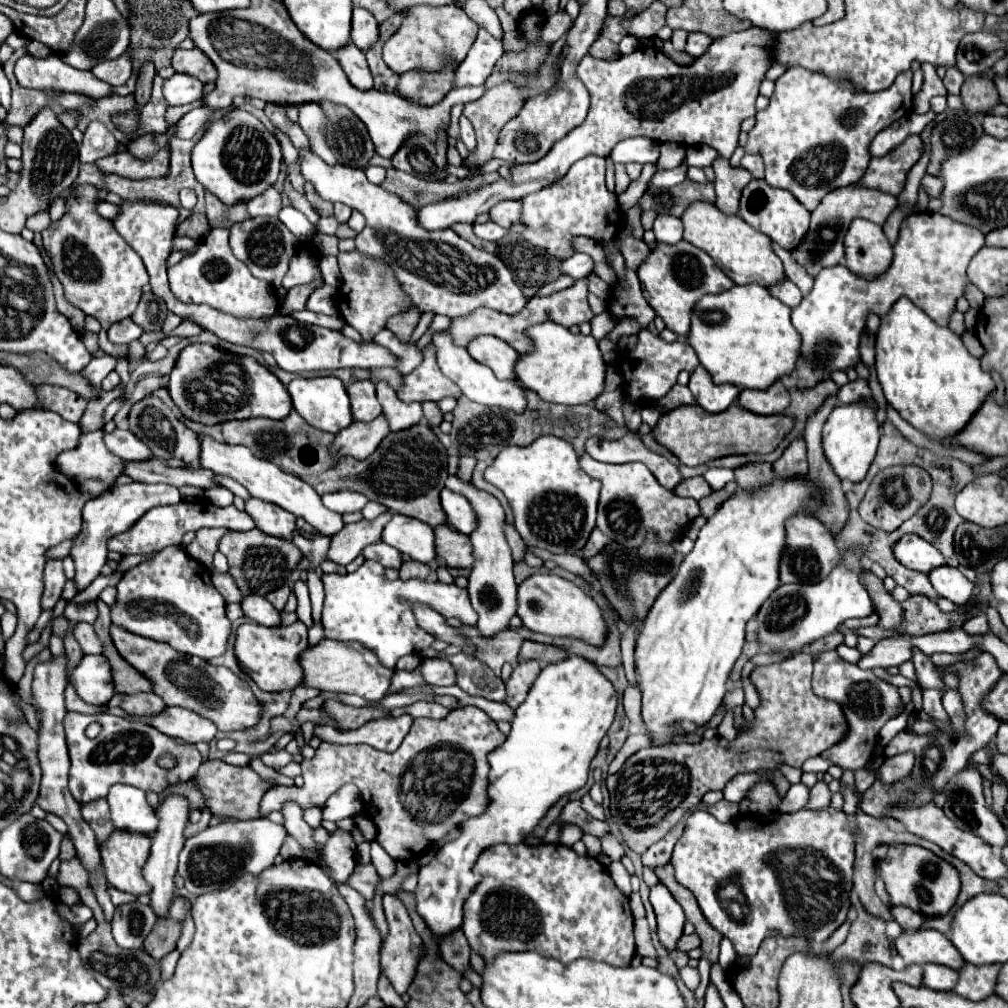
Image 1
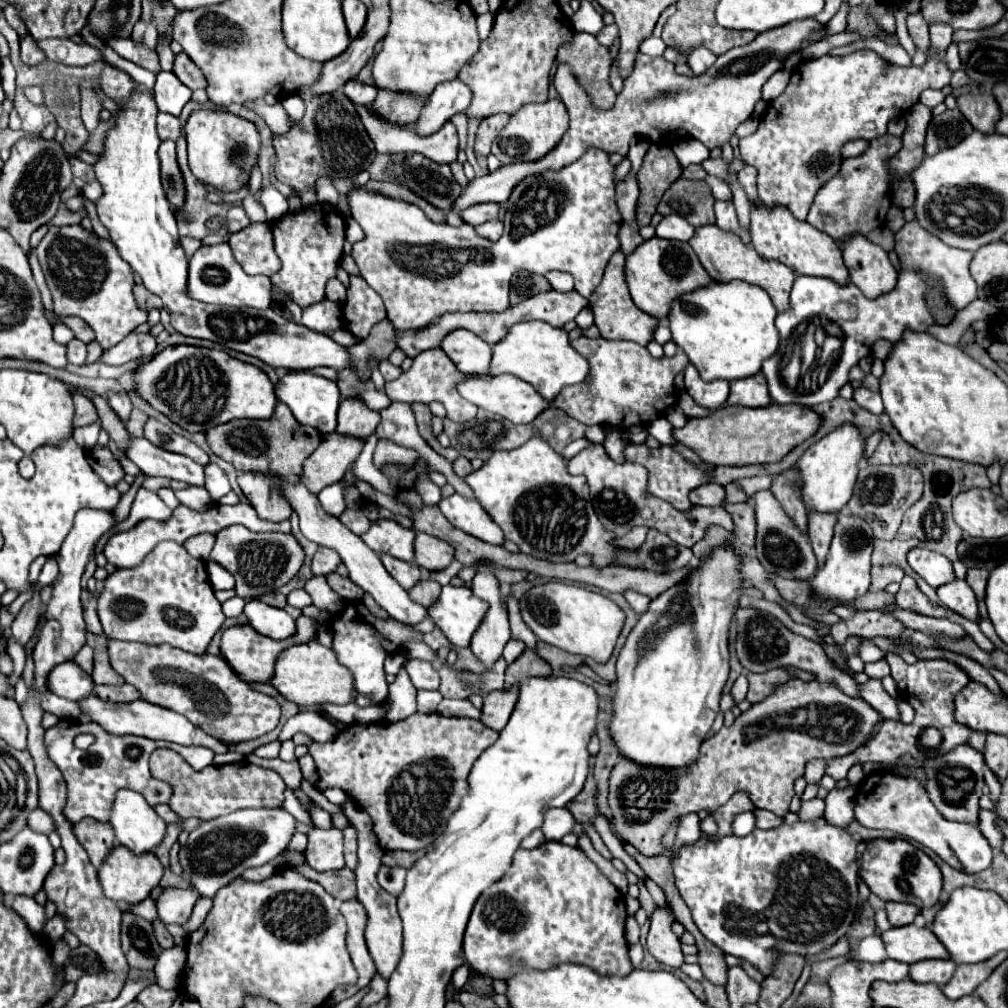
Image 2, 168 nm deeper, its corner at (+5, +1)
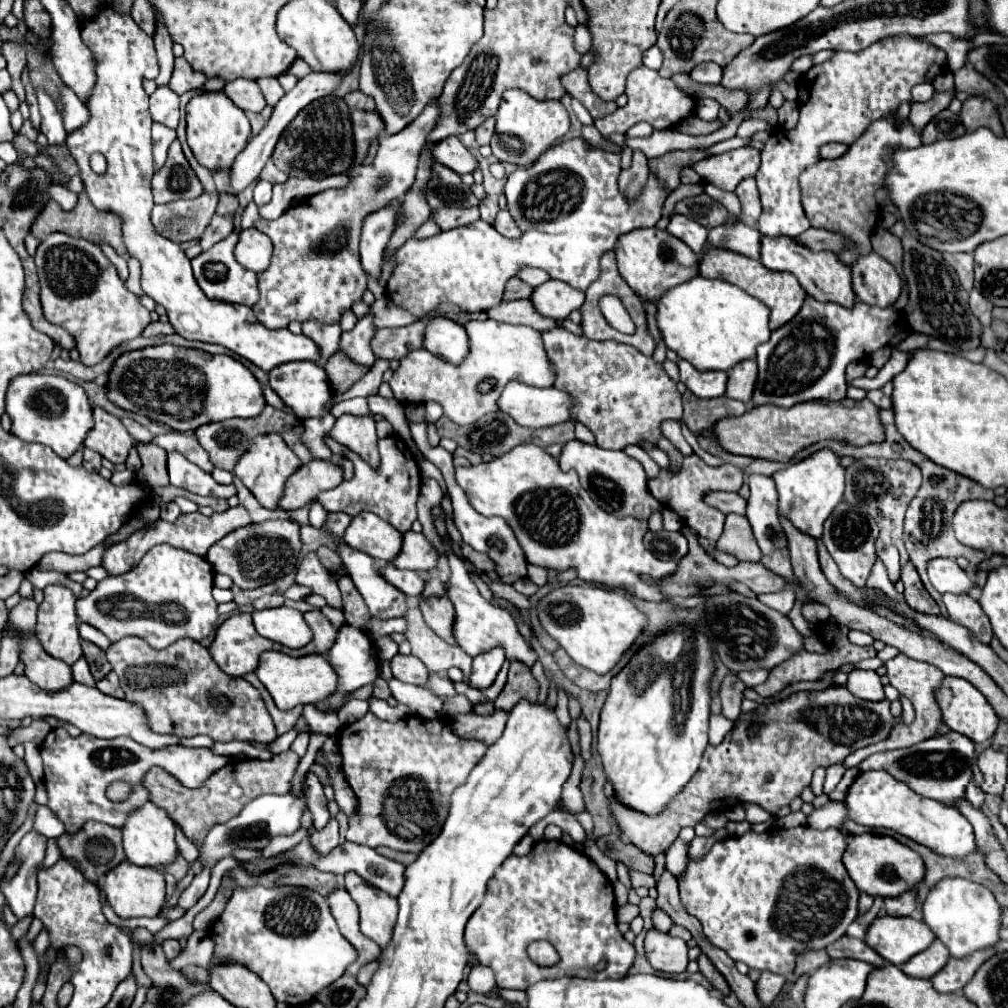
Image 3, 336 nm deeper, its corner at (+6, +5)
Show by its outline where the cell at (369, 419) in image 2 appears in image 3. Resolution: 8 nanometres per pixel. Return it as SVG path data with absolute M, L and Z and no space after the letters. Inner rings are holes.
M342 415L336 419L330 437L362 455L370 465L378 465L376 421L374 415Z

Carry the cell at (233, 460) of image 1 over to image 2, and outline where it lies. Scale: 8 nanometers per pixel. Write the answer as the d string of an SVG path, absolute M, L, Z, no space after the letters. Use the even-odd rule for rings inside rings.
M283 479L283 485L281 485L281 487L283 487L283 495L291 501L293 511L299 515L301 533L303 533L309 541L313 541L313 543L317 543L317 545L321 545L321 547L335 549L335 551L339 553L339 557L341 557L341 563L343 563L343 565L347 567L347 571L349 571L349 579L351 579L357 587L361 587L365 593L369 593L369 595L375 599L375 603L377 603L381 609L385 609L385 611L389 613L391 619L401 621L401 623L405 623L405 625L415 625L415 623L419 623L419 621L427 615L427 609L425 609L423 605L411 601L409 593L385 571L385 567L383 567L379 555L375 555L371 549L367 549L367 545L363 545L363 539L357 537L355 533L351 533L349 529L345 529L345 525L337 521L337 517L327 515L327 513L321 509L317 497L311 495L311 493L305 489L305 485L301 485L299 481L287 481L287 479Z

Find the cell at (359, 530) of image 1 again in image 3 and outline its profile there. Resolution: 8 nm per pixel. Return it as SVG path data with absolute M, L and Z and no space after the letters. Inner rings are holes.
M308 553L300 561L298 573L296 573L296 583L310 587L314 593L324 597L330 607L342 609L342 599L340 599L340 591L338 591L334 573L322 565L322 561L318 559L316 553Z

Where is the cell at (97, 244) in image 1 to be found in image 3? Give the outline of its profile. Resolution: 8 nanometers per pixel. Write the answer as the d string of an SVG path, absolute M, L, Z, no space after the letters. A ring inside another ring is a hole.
M56 231L56 233L50 233L38 245L34 261L38 267L38 277L42 287L40 301L42 301L44 317L56 325L62 325L64 329L68 329L68 333L74 335L84 365L100 363L114 347L130 339L136 339L142 333L142 329L150 323L150 311L140 303L138 295L126 289L116 267L108 261L108 257L102 253L102 249L96 243Z

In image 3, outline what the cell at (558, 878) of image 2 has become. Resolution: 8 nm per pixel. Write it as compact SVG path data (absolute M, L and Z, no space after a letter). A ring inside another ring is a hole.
M538 841L532 851L524 857L512 855L506 861L506 879L490 879L484 903L472 913L466 925L466 947L478 959L478 963L488 965L496 973L498 987L506 989L526 989L534 981L544 977L594 977L594 979L622 979L634 963L636 951L628 943L616 925L616 897L612 883L600 871L600 867L588 859L584 853L566 845L564 841ZM532 941L550 941L560 955L560 961L552 967L540 967L528 957L528 945Z

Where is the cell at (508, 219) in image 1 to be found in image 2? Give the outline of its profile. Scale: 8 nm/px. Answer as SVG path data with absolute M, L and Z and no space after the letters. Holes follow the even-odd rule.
M479 203L479 205L471 205L471 209L463 209L461 213L461 219L463 223L469 223L469 225L481 225L489 219L497 219L499 217L499 205L497 203Z

